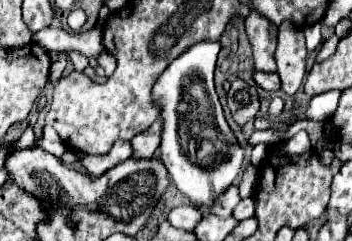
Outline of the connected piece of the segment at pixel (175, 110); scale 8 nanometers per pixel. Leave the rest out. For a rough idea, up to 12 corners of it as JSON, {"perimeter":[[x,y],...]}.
{"perimeter":[[220,41],[180,53],[152,87],[158,157],[212,205],[244,149],[216,89]]}

